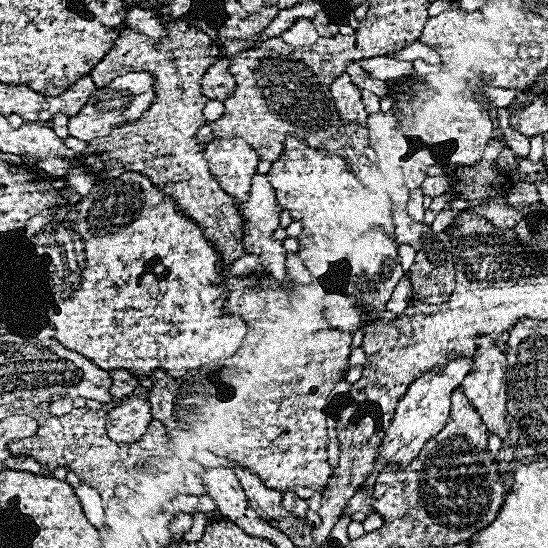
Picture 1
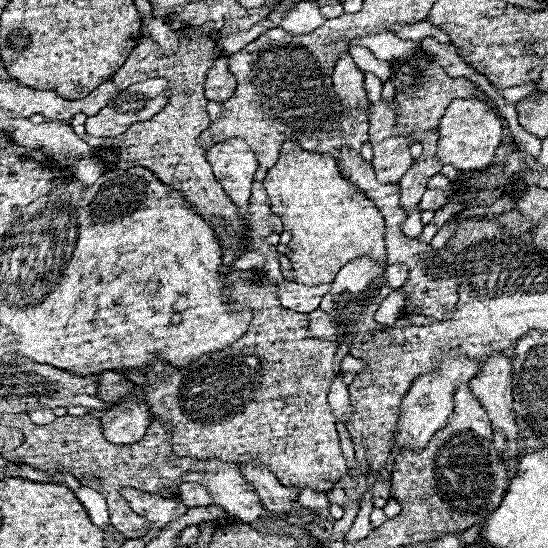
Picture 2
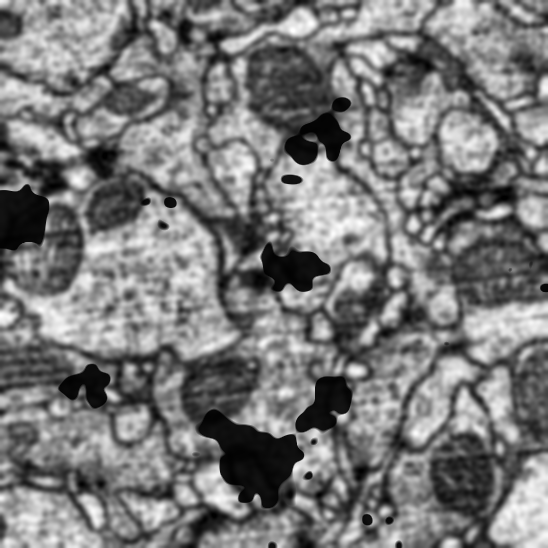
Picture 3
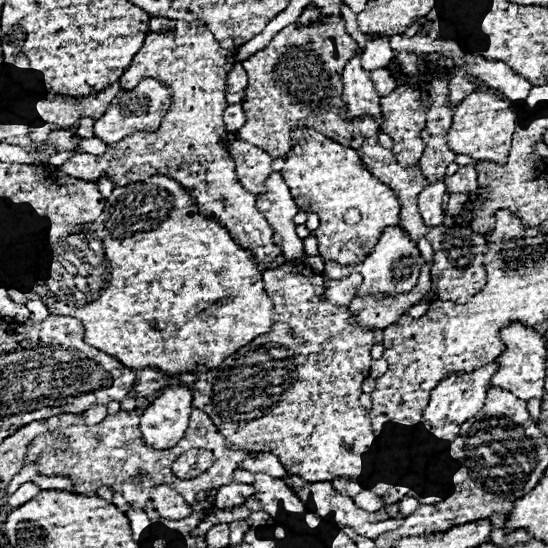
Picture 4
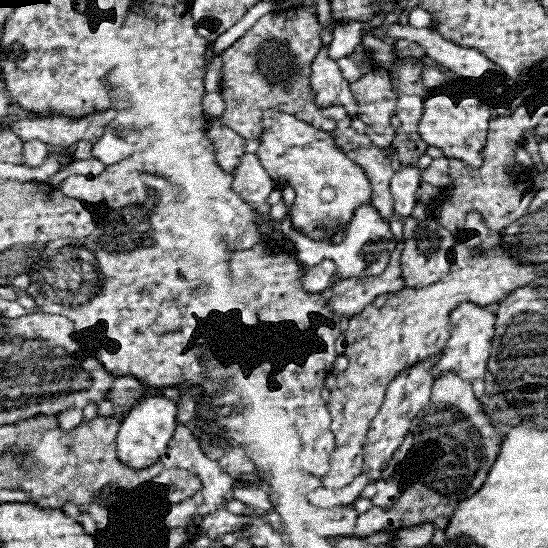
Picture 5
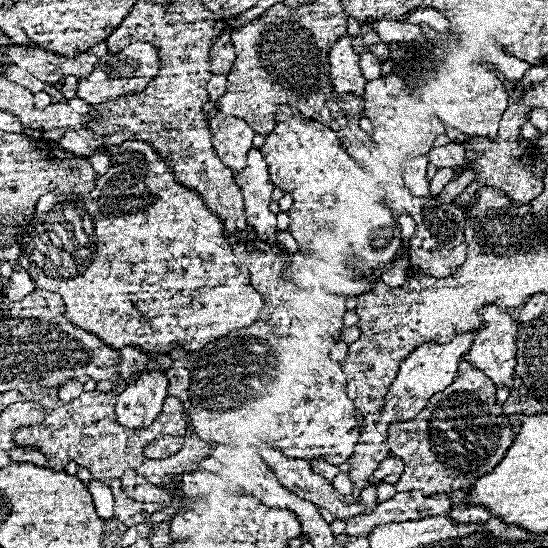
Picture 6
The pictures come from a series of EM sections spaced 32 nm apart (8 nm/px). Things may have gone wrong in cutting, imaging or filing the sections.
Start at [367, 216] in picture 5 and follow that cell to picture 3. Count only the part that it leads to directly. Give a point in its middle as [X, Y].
[361, 290]

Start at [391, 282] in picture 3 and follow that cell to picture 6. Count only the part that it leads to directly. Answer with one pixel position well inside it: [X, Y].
[408, 228]

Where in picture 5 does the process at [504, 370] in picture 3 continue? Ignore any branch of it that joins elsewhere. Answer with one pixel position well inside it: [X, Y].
[469, 346]

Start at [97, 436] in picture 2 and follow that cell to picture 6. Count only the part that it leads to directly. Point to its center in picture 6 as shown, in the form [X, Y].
[85, 432]

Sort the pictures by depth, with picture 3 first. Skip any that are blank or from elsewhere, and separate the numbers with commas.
3, 2, 1, 6, 4, 5

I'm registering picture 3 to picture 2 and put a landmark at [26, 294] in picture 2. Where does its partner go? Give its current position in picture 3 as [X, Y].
[47, 284]

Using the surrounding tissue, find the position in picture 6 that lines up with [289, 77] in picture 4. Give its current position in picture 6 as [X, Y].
[277, 54]

